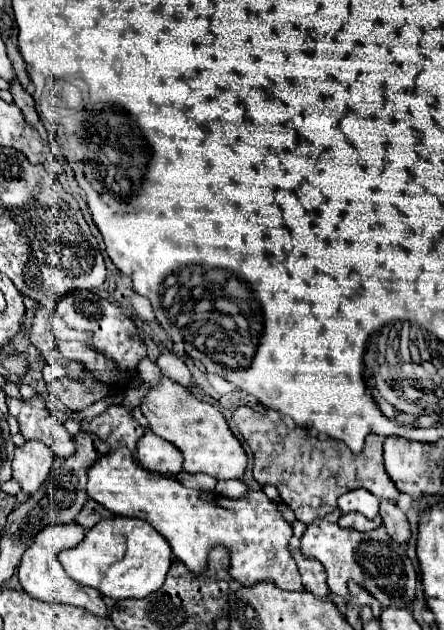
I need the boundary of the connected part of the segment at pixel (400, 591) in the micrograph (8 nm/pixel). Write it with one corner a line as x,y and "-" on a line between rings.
333,511
325,519
313,521
301,539
301,551
323,565
329,589
337,597
349,601
347,583
355,581
357,585
367,589
381,603
381,607
389,605
397,605
403,609
411,607
415,601
417,573
407,557
407,549
391,541
383,525
379,525
371,533
359,533
353,529
341,529
337,525
339,517
341,513

